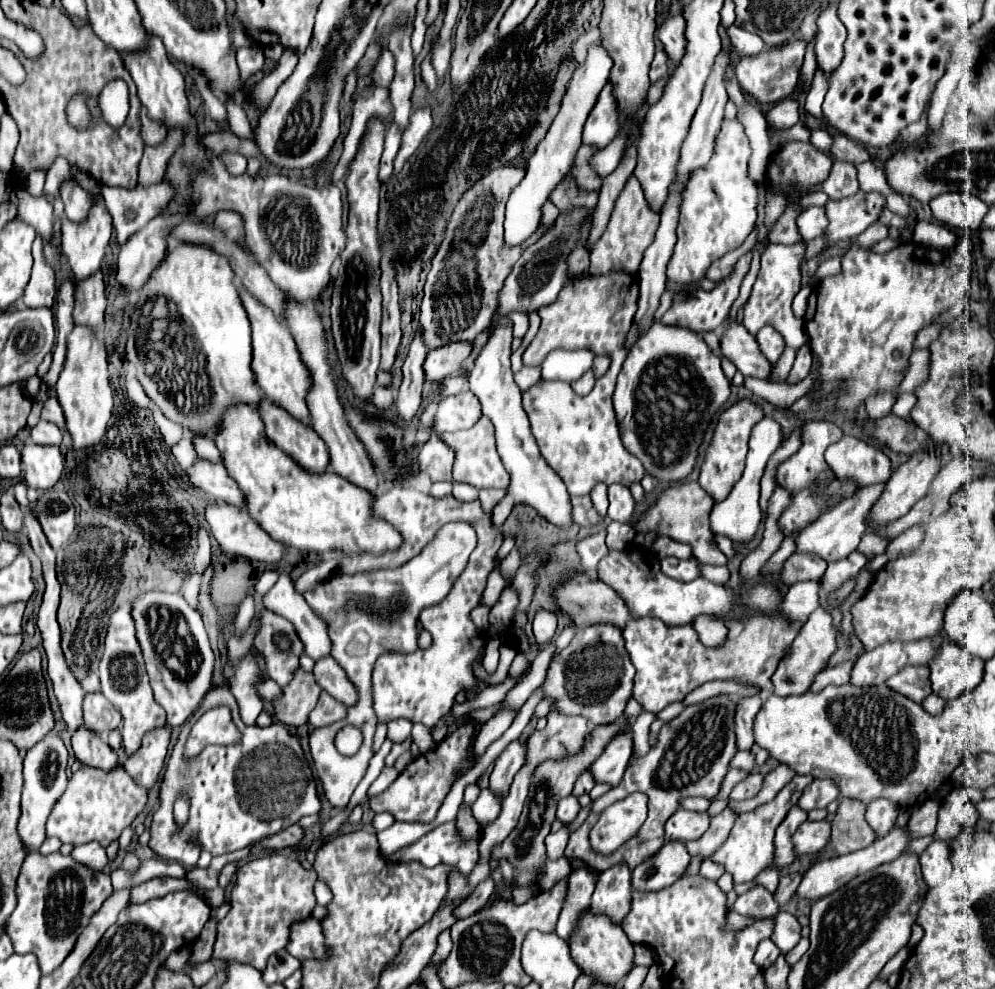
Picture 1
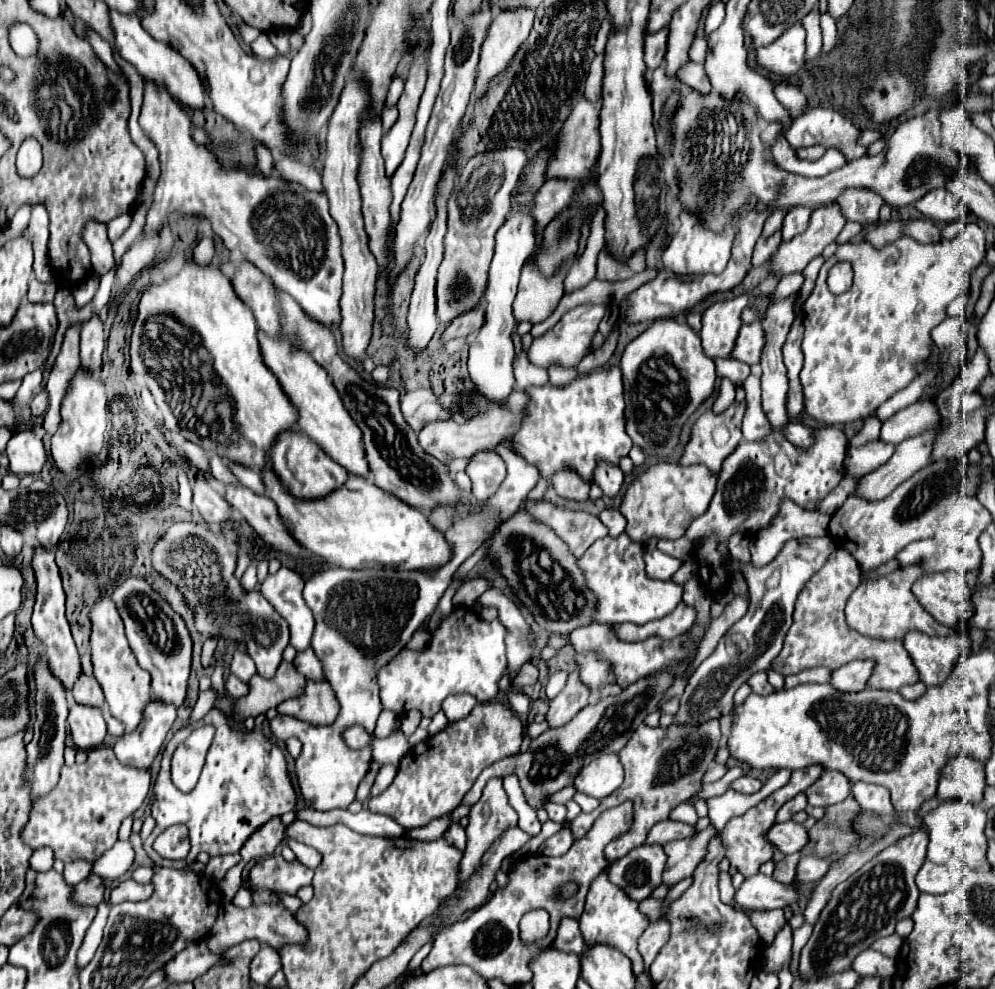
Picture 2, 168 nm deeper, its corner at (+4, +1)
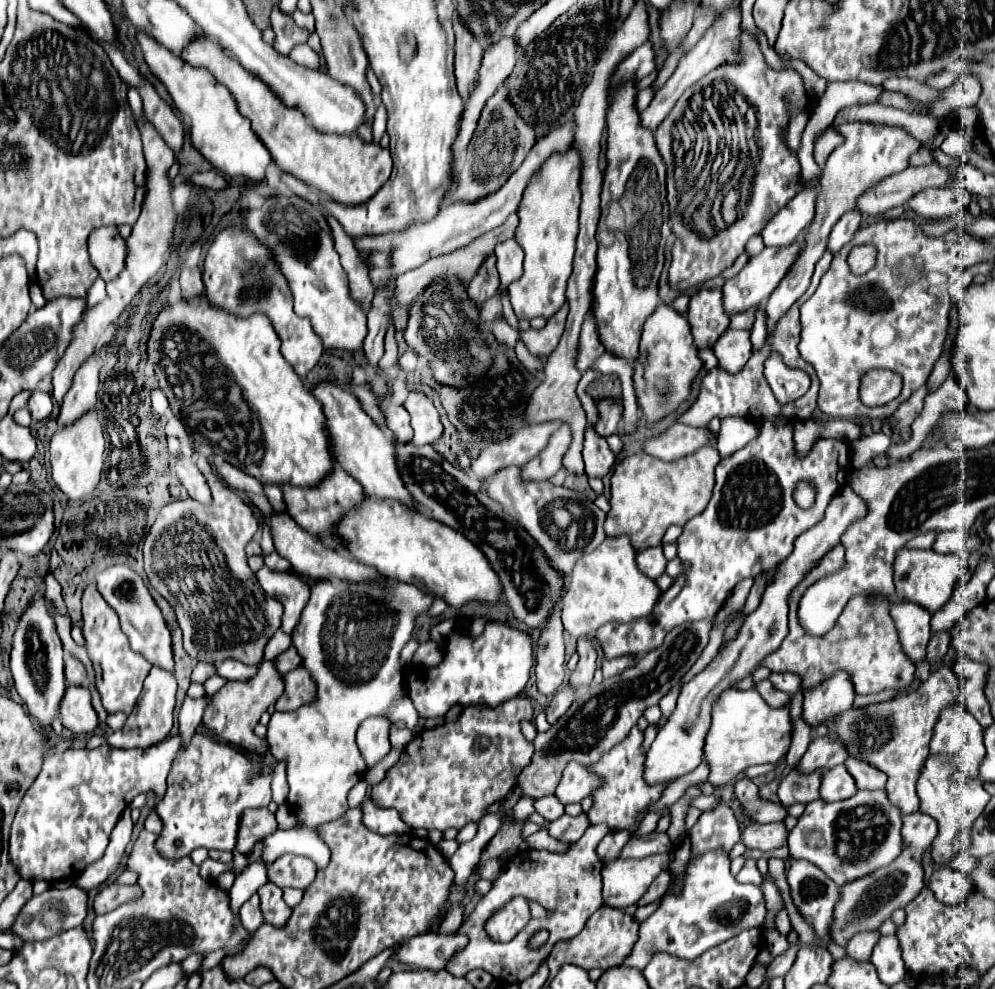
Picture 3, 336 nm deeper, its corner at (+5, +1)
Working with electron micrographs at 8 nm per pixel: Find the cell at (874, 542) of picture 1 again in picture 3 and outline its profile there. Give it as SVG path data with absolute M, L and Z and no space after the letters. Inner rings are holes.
M937 531L919 535L919 537L915 537L913 541L909 541L909 545L905 545L905 547L921 547L921 549L929 549L929 547L935 543L935 537L937 537Z

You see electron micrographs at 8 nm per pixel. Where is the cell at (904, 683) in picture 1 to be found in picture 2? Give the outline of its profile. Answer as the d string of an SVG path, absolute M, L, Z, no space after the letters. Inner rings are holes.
M842 547L836 549L828 557L826 565L814 577L810 577L810 581L798 595L794 623L788 631L788 637L784 639L780 655L774 659L774 671L788 677L818 665L834 671L852 659L874 659L878 665L874 677L870 677L870 687L898 691L904 685L914 685L920 681L918 669L914 667L908 651L900 641L870 639L846 625L844 605L852 595L852 591L858 587L858 581L860 581L860 567L852 557L852 553Z

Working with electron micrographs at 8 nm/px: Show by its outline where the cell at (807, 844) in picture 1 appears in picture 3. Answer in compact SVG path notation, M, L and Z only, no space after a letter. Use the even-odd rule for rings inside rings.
M749 823L741 833L741 841L747 849L767 853L787 843L787 829L783 823Z

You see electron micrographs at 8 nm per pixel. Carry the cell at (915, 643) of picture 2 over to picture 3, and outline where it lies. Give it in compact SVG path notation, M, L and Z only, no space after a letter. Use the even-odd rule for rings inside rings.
M897 601L891 607L891 617L909 659L913 663L925 661L925 649L929 643L929 611L911 601Z

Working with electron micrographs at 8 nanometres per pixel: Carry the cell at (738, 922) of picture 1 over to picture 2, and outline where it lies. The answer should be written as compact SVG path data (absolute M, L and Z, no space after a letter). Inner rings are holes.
M784 923L784 927L776 933L774 941L764 952L764 970L776 973L790 959L790 951L792 951L792 927Z

